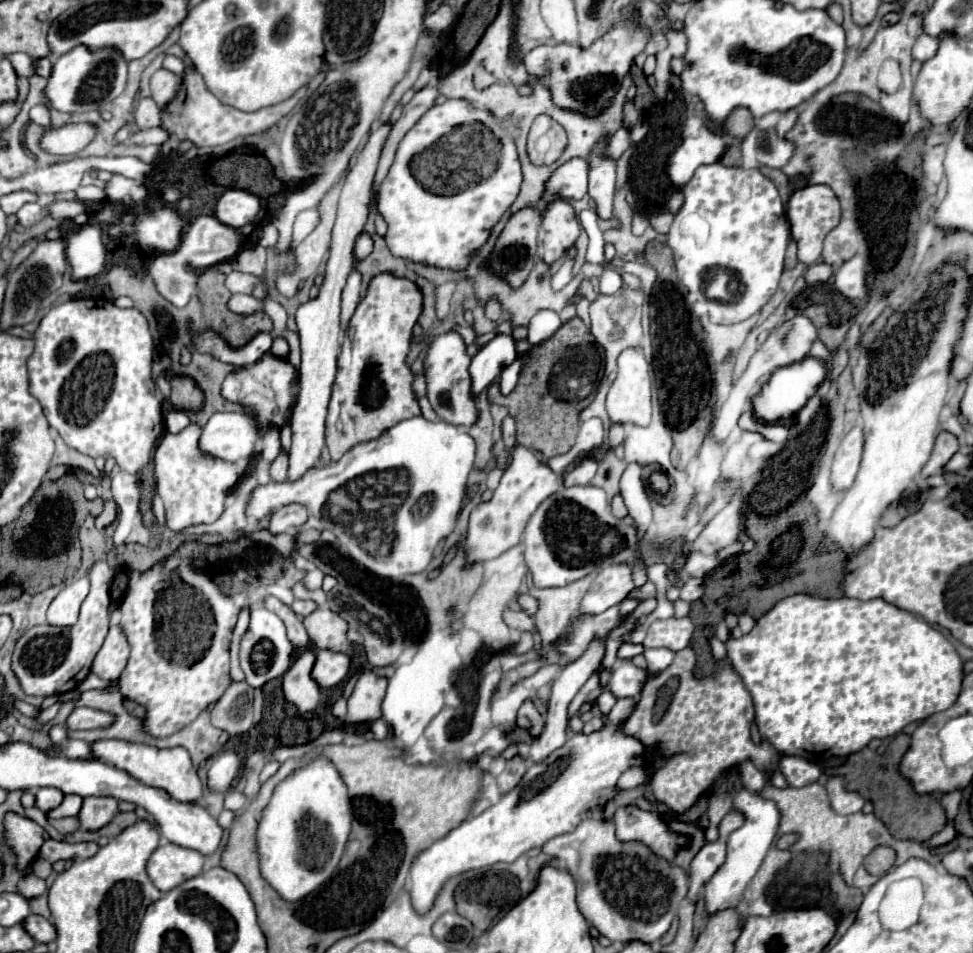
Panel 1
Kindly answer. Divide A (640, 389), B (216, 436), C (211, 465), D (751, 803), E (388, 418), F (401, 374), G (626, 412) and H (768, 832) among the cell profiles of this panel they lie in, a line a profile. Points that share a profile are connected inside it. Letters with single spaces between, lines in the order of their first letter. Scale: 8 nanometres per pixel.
A G
B
C
D H
E F

